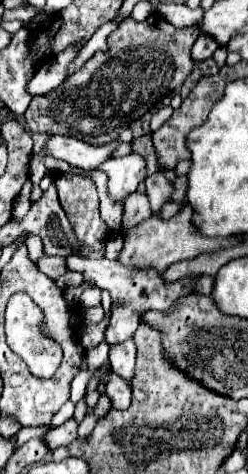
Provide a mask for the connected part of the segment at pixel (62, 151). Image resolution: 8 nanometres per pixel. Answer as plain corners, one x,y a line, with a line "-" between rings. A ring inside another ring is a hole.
129,128
122,131
122,135
118,135
118,139
114,139
114,143
106,143
106,147
88,145
88,143
74,139
74,137
52,135
52,137
48,137
48,143
44,145
44,149
40,153
52,155
56,159
62,159
62,161
72,163
82,169
96,169
114,155
114,151
118,149
120,143
128,143
133,139
132,131

